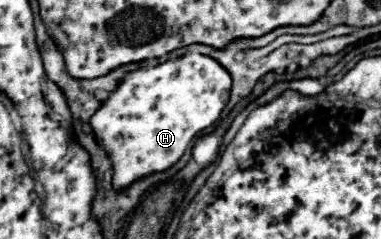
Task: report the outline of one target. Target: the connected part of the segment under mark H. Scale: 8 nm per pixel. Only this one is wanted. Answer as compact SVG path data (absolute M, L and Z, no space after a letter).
M200 53L126 73L116 91L90 117L90 127L112 161L114 191L126 191L134 181L170 169L184 155L192 137L220 117L230 85L230 73L216 59Z

